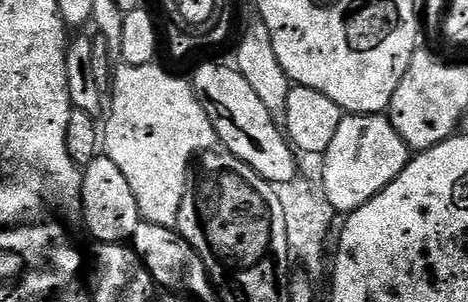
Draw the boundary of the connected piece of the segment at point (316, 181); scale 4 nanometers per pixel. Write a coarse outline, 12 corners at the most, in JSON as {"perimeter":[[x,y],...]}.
{"perimeter":[[301,153],[307,179],[274,183],[292,258],[325,271],[336,211],[323,187],[324,155]]}

